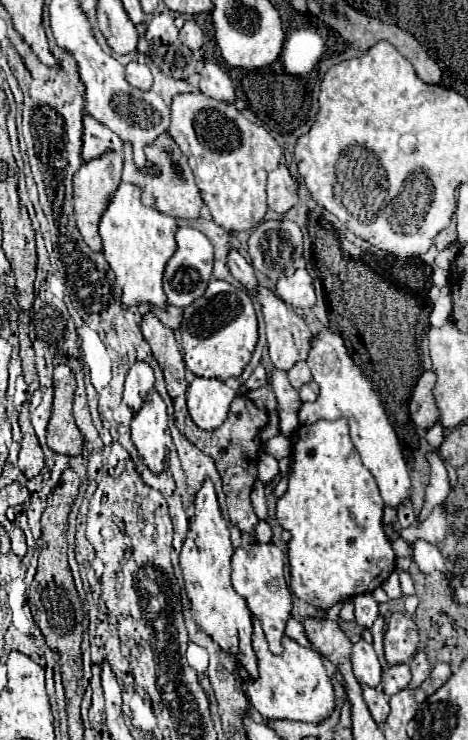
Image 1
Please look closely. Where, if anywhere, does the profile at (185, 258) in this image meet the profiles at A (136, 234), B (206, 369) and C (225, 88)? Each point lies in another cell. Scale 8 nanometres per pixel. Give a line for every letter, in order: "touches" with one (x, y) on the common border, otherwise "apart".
A: touches (166, 264)
B: touches (200, 296)
C: apart

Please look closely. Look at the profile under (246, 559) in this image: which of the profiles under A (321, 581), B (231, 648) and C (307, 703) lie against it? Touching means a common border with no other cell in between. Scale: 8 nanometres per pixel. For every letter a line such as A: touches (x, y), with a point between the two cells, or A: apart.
A: touches (288, 585)
B: touches (233, 585)
C: touches (266, 638)

